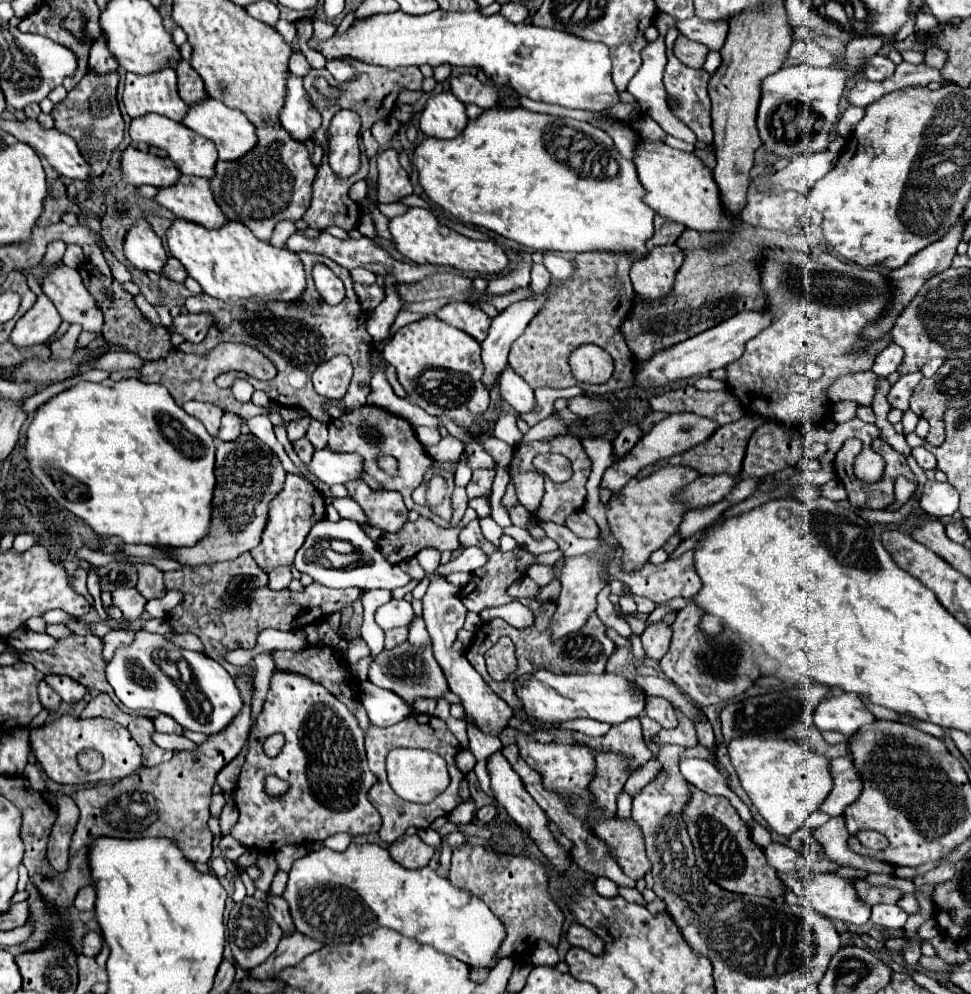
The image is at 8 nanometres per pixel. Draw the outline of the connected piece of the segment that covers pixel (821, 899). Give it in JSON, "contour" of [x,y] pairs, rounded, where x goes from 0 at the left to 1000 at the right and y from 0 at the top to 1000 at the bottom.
{"contour":[[[831,879],[827,885],[835,897],[835,913],[850,924],[881,932],[895,928],[897,911],[883,903],[874,885],[860,879]]]}

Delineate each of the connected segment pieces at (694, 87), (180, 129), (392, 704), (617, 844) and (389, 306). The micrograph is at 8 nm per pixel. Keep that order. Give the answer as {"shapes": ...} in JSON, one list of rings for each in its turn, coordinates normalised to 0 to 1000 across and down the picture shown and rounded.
{"shapes":[[[[689,54],[689,60],[687,60],[687,66],[685,66],[685,91],[687,91],[687,97],[691,103],[689,111],[693,117],[697,117],[708,129],[712,129],[718,137],[720,143],[726,143],[726,145],[732,145],[734,143],[734,131],[732,131],[732,101],[730,101],[730,95],[728,95],[728,85],[730,85],[730,78],[732,74],[724,68],[712,68],[712,66],[705,66],[703,62],[699,62],[693,54]]],[[[147,115],[143,119],[135,121],[135,129],[133,129],[135,141],[141,143],[149,143],[153,147],[166,149],[174,155],[174,159],[180,163],[180,167],[184,169],[186,175],[197,175],[197,177],[209,177],[209,179],[217,179],[219,177],[219,167],[223,163],[223,149],[219,147],[217,141],[207,139],[205,135],[199,135],[199,131],[195,131],[193,127],[188,127],[186,123],[174,121],[166,115]]],[[[386,660],[372,663],[360,675],[370,689],[370,704],[374,706],[378,720],[388,730],[403,730],[423,720],[423,710],[403,694],[384,690],[378,683],[378,673]]],[[[631,823],[627,827],[615,825],[613,839],[627,849],[627,853],[635,861],[635,867],[640,869],[642,877],[648,879],[648,883],[656,885],[666,879],[670,867],[664,861],[660,835],[652,825],[650,827],[642,827],[637,823]]],[[[396,284],[394,288],[396,288],[399,298],[384,314],[380,314],[380,320],[378,320],[378,334],[384,338],[384,344],[390,344],[399,338],[403,326],[409,320],[411,310],[415,308],[415,304],[411,302],[407,294],[407,284]]]]}

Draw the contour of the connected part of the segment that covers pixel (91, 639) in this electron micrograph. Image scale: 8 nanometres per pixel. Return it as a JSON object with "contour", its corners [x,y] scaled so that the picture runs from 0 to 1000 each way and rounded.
{"contour":[[[90,638],[90,640],[71,640],[67,644],[61,644],[59,650],[50,652],[50,654],[26,654],[22,658],[22,664],[24,666],[30,666],[34,668],[40,676],[44,676],[46,680],[50,678],[61,678],[61,680],[71,680],[75,682],[77,686],[85,688],[88,692],[100,692],[104,696],[110,696],[118,708],[128,716],[132,717],[132,712],[129,711],[123,703],[116,698],[116,692],[114,688],[110,686],[110,680],[108,680],[108,662],[106,662],[106,642],[104,640],[98,640],[98,638]]]}

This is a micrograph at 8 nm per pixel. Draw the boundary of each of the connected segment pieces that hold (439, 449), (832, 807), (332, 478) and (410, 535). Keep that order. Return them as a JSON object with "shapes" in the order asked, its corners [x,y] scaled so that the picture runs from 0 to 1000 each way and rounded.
{"shapes":[[[[462,439],[462,441],[456,441],[452,447],[446,447],[446,449],[438,449],[440,457],[448,463],[471,463],[475,459],[475,443]]],[[[874,761],[858,763],[854,777],[858,783],[858,795],[848,805],[843,815],[854,821],[866,821],[870,811],[874,811],[878,805],[883,805],[883,801],[887,797],[887,785],[885,785],[885,779]]],[[[339,451],[324,453],[320,465],[314,467],[314,473],[335,487],[355,487],[368,483],[374,475],[368,457],[347,457]]],[[[481,511],[477,523],[469,531],[454,531],[446,523],[432,519],[427,525],[419,525],[411,535],[388,533],[388,549],[399,563],[419,563],[427,559],[434,551],[448,547],[452,553],[473,551],[473,535],[489,521],[489,513]]]]}

